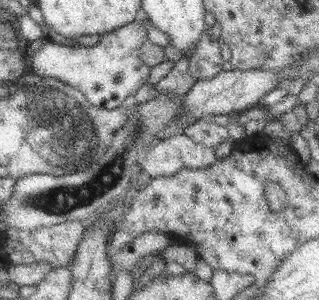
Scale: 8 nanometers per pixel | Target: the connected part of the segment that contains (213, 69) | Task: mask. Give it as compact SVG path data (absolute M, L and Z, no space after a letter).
M207 27L189 58L190 72L196 81L214 78L223 69L221 51L217 30Z

